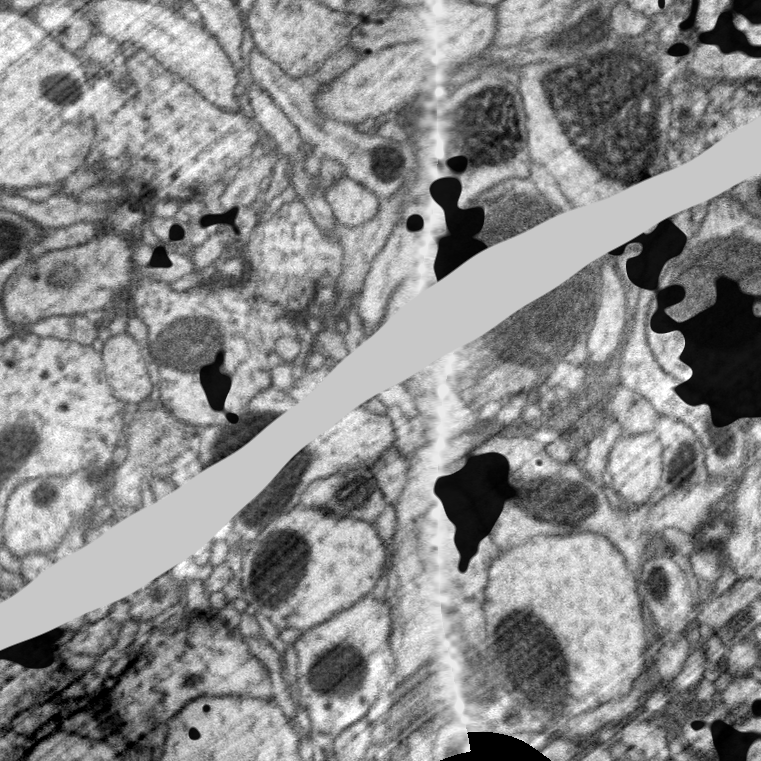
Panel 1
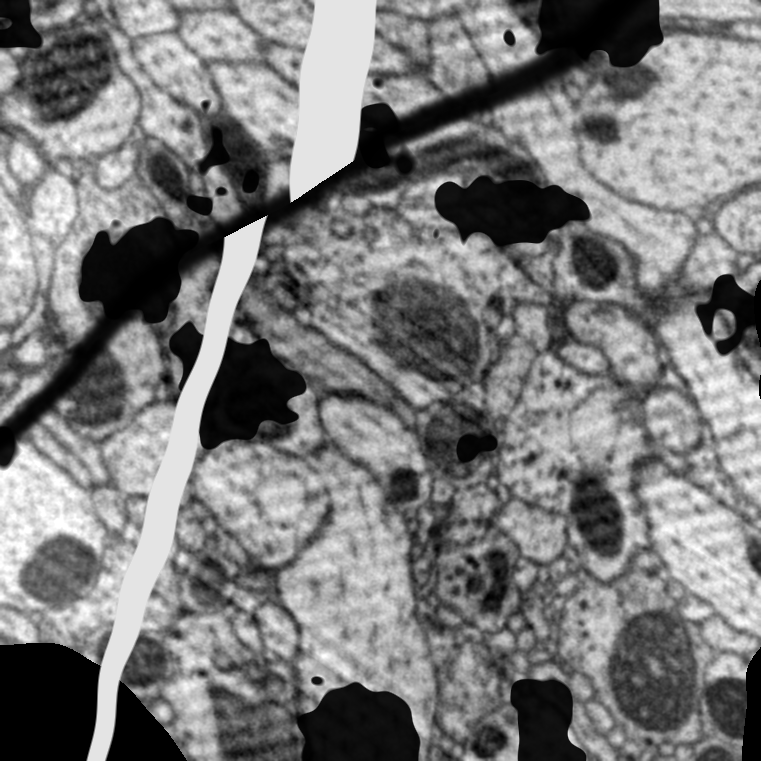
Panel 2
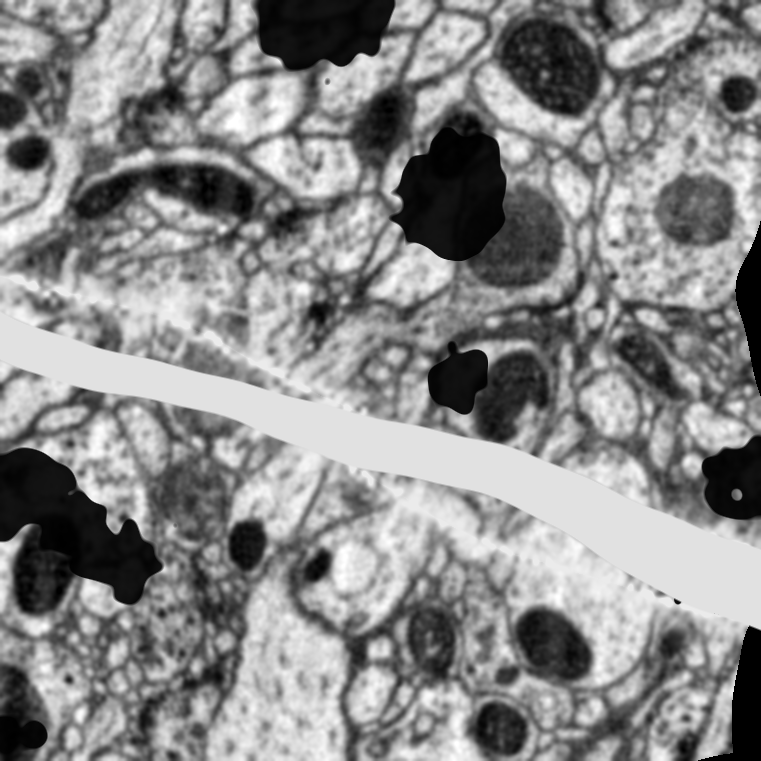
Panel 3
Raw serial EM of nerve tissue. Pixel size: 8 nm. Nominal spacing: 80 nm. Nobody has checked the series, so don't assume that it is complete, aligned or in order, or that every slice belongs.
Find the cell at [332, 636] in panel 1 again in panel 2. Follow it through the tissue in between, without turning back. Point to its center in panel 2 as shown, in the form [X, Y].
[277, 628]

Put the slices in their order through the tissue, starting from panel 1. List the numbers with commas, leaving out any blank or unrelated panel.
1, 3, 2

